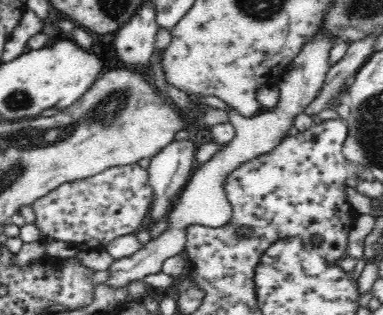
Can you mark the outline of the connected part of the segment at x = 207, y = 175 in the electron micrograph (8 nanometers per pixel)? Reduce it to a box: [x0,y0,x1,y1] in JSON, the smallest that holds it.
[110,18,336,287]

